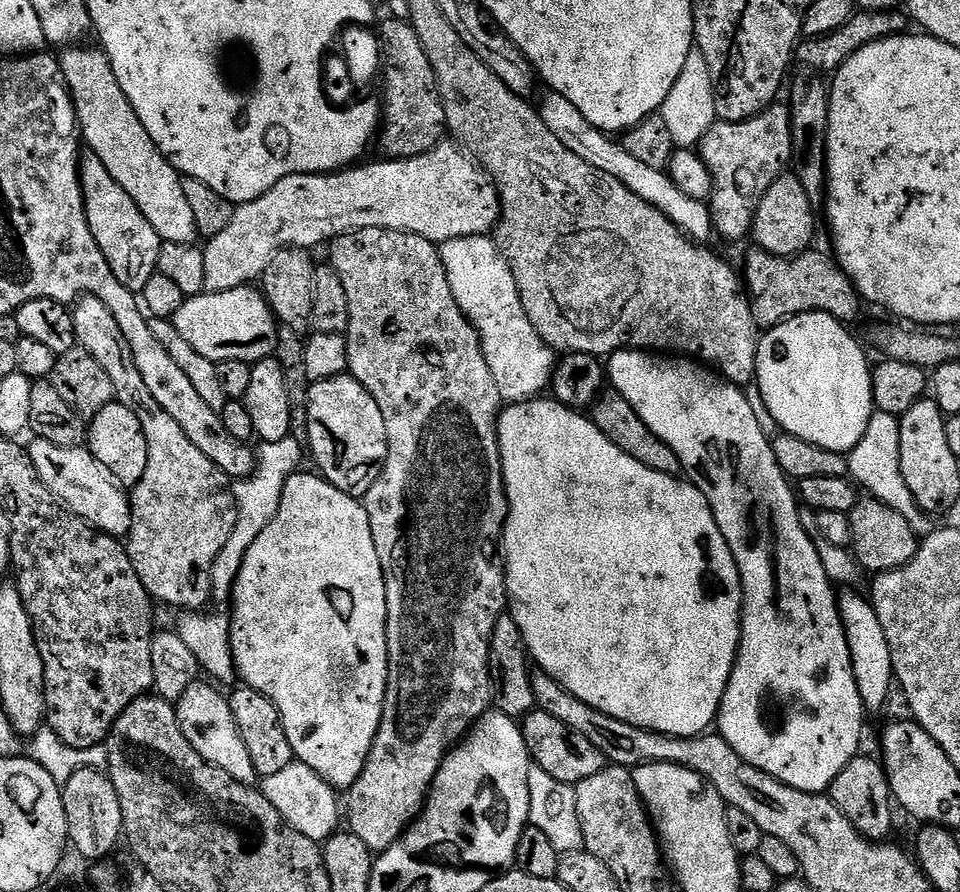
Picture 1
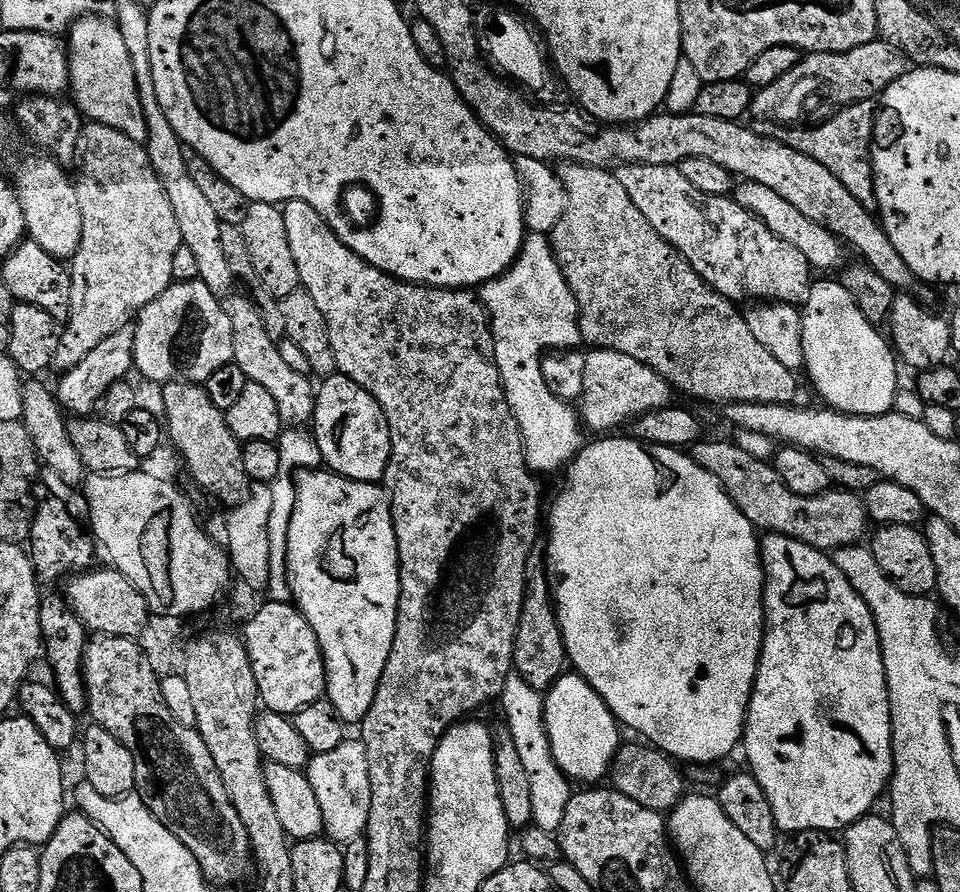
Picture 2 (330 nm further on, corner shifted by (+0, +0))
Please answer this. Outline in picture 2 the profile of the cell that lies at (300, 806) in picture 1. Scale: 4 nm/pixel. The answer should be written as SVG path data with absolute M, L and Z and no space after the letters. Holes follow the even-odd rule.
M345 739L338 750L313 755L309 759L306 775L318 798L318 810L322 812L327 839L343 846L367 833L372 797L370 762L366 758L366 746L359 739Z

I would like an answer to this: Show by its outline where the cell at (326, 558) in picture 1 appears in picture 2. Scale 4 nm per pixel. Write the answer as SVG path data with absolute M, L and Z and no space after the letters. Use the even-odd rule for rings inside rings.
M301 470L295 473L294 483L296 501L294 502L294 514L290 518L288 534L288 585L292 591L292 600L305 616L306 622L313 628L320 643L327 680L326 699L332 703L334 710L338 710L345 725L359 725L366 718L370 706L374 706L374 694L378 694L378 682L382 678L382 670L386 670L386 662L390 658L390 650L394 646L394 634L396 633L396 619L400 605L400 555L392 521L392 503L388 501L388 493L380 484L347 480L345 476L340 476L337 472Z

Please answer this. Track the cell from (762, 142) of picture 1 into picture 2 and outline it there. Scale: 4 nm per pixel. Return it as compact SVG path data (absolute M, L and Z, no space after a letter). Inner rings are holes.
M863 100L857 104L843 105L825 124L817 128L800 128L801 126L781 126L775 122L764 122L758 130L763 136L775 136L786 146L814 158L814 162L822 162L862 206L876 208L876 183L872 169L872 135L876 129L876 100Z

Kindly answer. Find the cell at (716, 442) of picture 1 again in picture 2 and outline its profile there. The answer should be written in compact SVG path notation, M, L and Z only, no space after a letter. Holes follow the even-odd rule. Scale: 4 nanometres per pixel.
M765 535L760 540L760 560L764 563L764 645L760 651L760 665L756 671L756 681L752 687L752 697L748 703L748 718L744 721L744 735L742 737L742 752L748 755L747 767L750 769L756 781L762 786L766 798L770 798L770 810L774 810L774 822L776 827L784 834L795 834L797 832L827 832L829 834L843 833L844 829L849 828L854 822L858 822L863 816L869 815L872 808L880 800L880 795L889 791L892 783L892 711L890 710L890 698L888 697L888 683L886 682L886 670L884 669L884 651L880 648L880 635L874 622L874 614L870 606L859 594L850 586L850 582L838 570L838 566L833 562L831 555L820 552L817 548L806 546L794 538L785 536Z

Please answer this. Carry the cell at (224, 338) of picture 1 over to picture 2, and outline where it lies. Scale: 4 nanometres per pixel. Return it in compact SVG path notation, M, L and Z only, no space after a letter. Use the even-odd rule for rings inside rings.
M200 279L174 282L154 302L147 304L138 313L134 324L134 368L157 386L182 382L203 385L205 380L222 366L232 363L234 354L234 334L230 330L230 318L226 314L221 297L211 292Z

